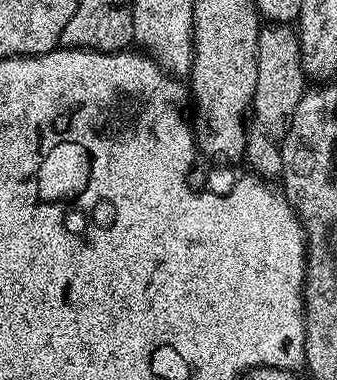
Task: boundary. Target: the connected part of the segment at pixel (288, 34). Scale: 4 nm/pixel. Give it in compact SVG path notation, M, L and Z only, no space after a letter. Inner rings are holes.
M291 25L260 26L257 41L257 89L251 99L250 110L254 121L260 122L276 141L282 140L289 129L293 113L308 86L307 82L309 79L303 69L296 28Z

